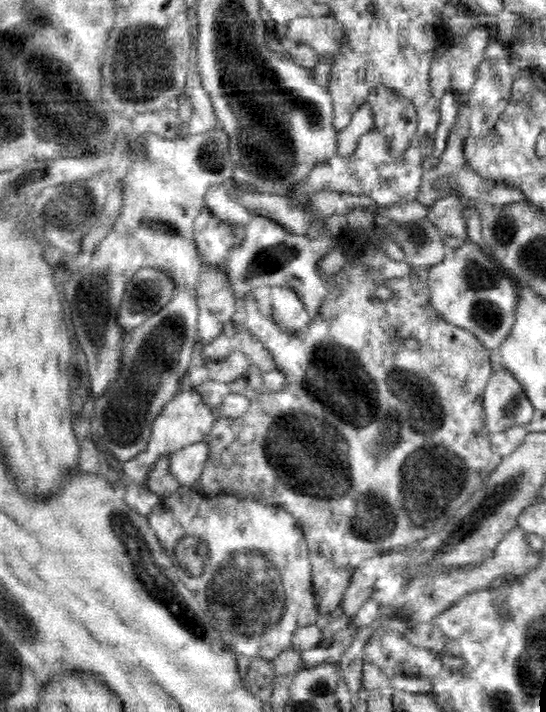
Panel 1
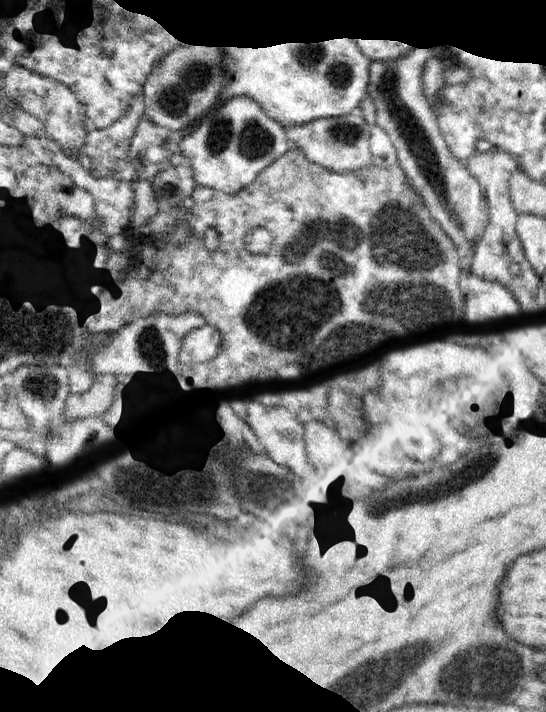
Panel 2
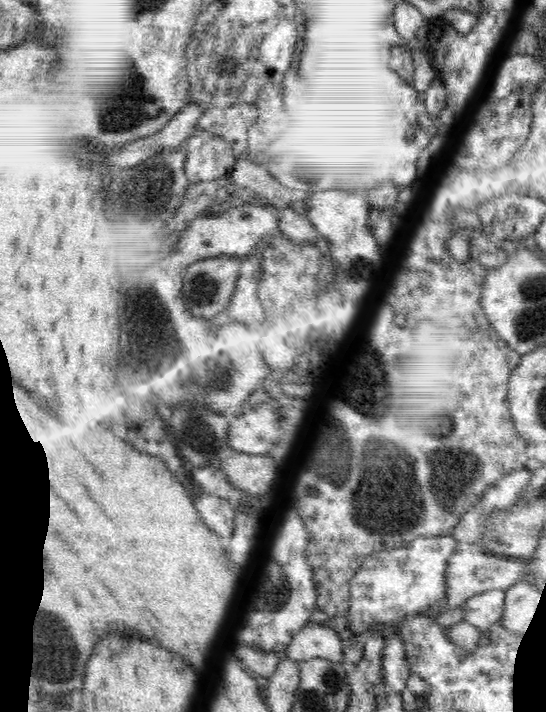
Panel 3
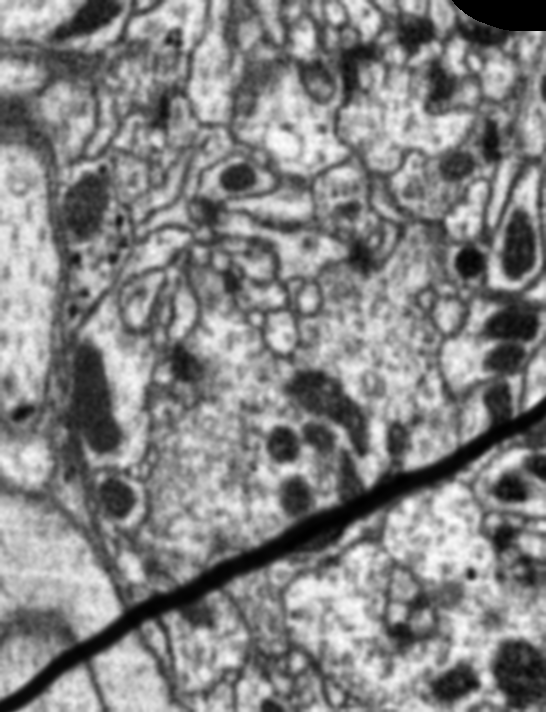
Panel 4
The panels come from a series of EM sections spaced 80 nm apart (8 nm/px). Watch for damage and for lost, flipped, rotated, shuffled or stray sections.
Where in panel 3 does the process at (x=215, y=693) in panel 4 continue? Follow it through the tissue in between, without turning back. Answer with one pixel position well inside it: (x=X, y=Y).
(x=282, y=688)

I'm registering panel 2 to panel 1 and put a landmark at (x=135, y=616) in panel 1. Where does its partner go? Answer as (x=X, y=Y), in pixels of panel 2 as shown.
(x=468, y=517)

